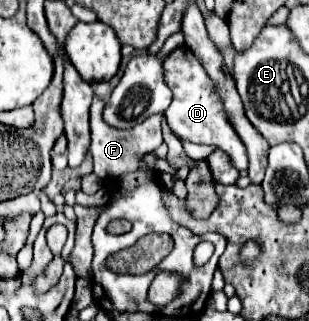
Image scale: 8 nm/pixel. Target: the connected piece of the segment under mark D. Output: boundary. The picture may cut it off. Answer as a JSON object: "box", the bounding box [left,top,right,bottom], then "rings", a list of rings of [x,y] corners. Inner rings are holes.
{"box":[163,46,247,170],"rings":[[[181,46],[165,58],[163,76],[165,76],[165,84],[173,92],[173,102],[165,110],[165,118],[173,134],[193,144],[213,144],[229,154],[237,170],[247,170],[245,146],[241,138],[237,138],[233,126],[229,126],[229,120],[225,118],[225,110],[221,110],[221,102],[217,102],[217,94],[213,94],[213,86],[201,62],[197,62],[197,58],[193,58],[193,54],[185,46]]]}

